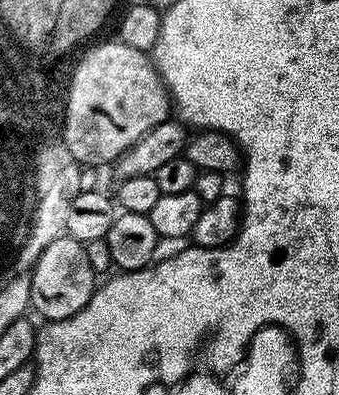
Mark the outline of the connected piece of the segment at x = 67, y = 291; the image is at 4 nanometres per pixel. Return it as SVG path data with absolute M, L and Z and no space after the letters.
M68 236L53 240L31 267L29 287L32 309L34 311L37 309L42 314L42 319L69 318L82 310L95 289L95 275L91 264L87 261L83 243Z

